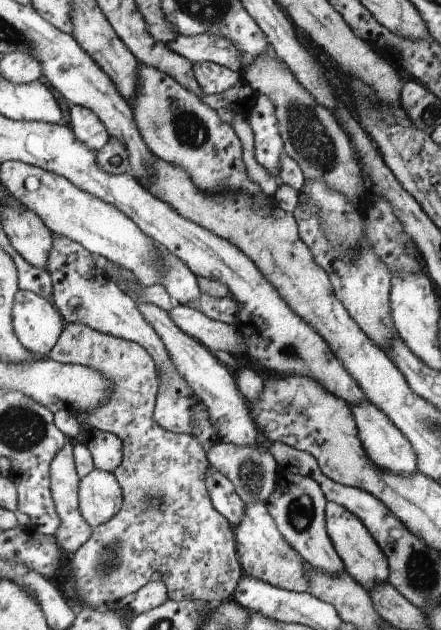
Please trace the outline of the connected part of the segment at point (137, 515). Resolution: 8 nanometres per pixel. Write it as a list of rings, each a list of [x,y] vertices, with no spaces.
[[[72,323],[68,325],[67,330],[61,335],[59,342],[56,343],[56,346],[48,358],[62,364],[76,364],[84,367],[92,367],[92,369],[96,369],[104,378],[109,380],[113,385],[113,391],[109,399],[105,400],[105,403],[101,404],[101,407],[79,417],[82,423],[92,428],[103,430],[104,432],[114,433],[123,441],[123,462],[121,462],[119,468],[113,472],[113,475],[116,477],[116,480],[119,481],[119,485],[123,489],[123,508],[111,521],[94,529],[94,533],[91,535],[91,538],[88,539],[88,542],[84,543],[83,547],[80,547],[80,550],[76,551],[74,555],[69,556],[68,567],[70,568],[70,573],[68,573],[68,578],[62,587],[64,595],[68,597],[68,599],[79,601],[82,603],[83,607],[91,606],[92,608],[98,608],[98,605],[100,605],[102,601],[120,601],[127,595],[138,592],[143,586],[147,586],[147,584],[154,579],[154,576],[159,573],[161,575],[160,580],[166,585],[169,600],[176,602],[204,600],[207,603],[230,600],[230,597],[233,597],[232,593],[235,593],[238,589],[238,581],[240,581],[240,577],[242,577],[243,567],[240,567],[238,555],[236,555],[238,543],[234,543],[234,531],[232,531],[227,517],[222,516],[218,509],[211,503],[210,491],[206,485],[206,472],[208,471],[209,463],[206,449],[204,449],[202,444],[191,434],[168,432],[166,429],[156,424],[154,412],[155,403],[158,401],[159,396],[160,375],[155,367],[155,360],[152,359],[150,353],[138,343],[112,335],[105,335],[103,332],[95,331],[94,328],[87,327],[82,323]]]

